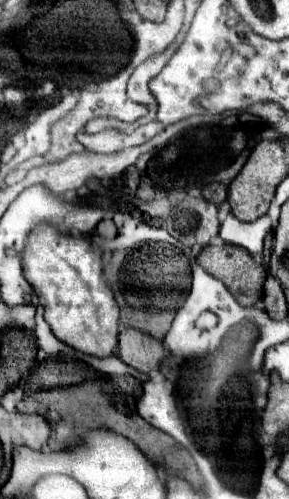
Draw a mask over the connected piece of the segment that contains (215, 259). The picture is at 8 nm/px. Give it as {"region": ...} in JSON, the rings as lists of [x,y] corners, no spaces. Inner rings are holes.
{"region":[[[208,245],[200,251],[198,263],[204,271],[218,277],[238,299],[240,305],[256,305],[262,297],[266,269],[238,245]]]}

